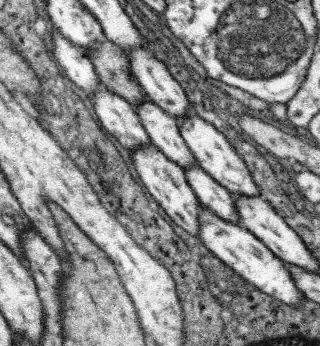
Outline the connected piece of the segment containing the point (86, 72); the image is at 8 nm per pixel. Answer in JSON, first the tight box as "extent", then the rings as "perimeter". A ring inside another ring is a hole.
{"extent":[52,28,102,99],"perimeter":[[[54,28],[52,38],[53,53],[58,64],[64,69],[69,80],[85,90],[89,98],[92,99],[93,94],[98,89],[102,89],[101,80],[96,74],[92,61],[84,53],[84,50],[66,40],[58,29]]]}

